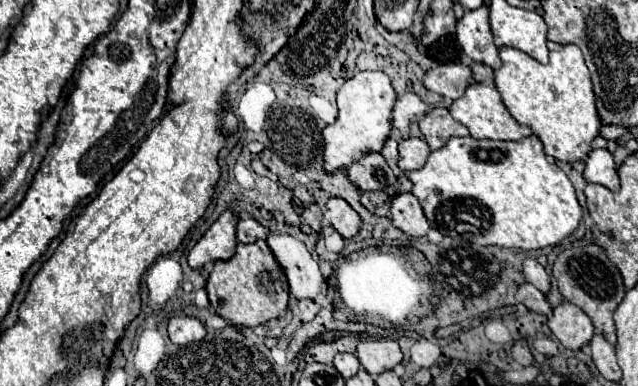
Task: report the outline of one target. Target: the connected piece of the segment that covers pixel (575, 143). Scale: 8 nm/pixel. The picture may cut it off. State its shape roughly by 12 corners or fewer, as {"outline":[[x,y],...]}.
{"outline":[[503,47],[495,87],[547,155],[583,161],[601,123],[581,49]]}

